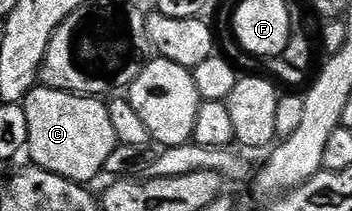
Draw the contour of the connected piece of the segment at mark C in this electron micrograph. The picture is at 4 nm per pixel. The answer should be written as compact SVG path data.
M36 85L27 92L24 106L28 118L26 150L31 153L30 162L53 173L56 180L88 185L104 174L106 162L120 142L110 120L108 104L87 93L75 94L74 90L62 91L50 85Z

